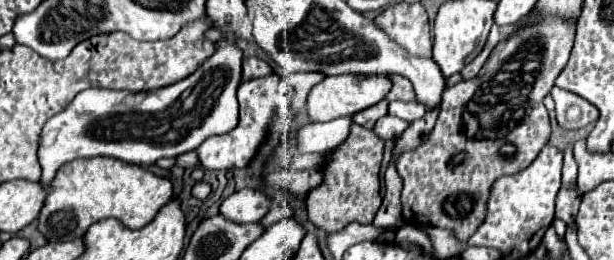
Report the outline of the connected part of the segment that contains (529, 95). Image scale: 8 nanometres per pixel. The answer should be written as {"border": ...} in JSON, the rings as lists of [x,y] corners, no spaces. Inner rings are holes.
{"border":[[[546,18],[546,22],[522,28],[508,42],[500,42],[476,78],[462,80],[444,90],[440,114],[428,140],[420,148],[402,154],[396,160],[396,170],[404,180],[402,216],[406,224],[444,226],[444,230],[452,230],[454,238],[460,242],[466,242],[476,232],[486,214],[486,200],[492,182],[500,176],[524,170],[542,150],[542,146],[546,146],[550,122],[542,100],[552,90],[560,70],[566,66],[572,42],[572,24],[558,18]]]}

